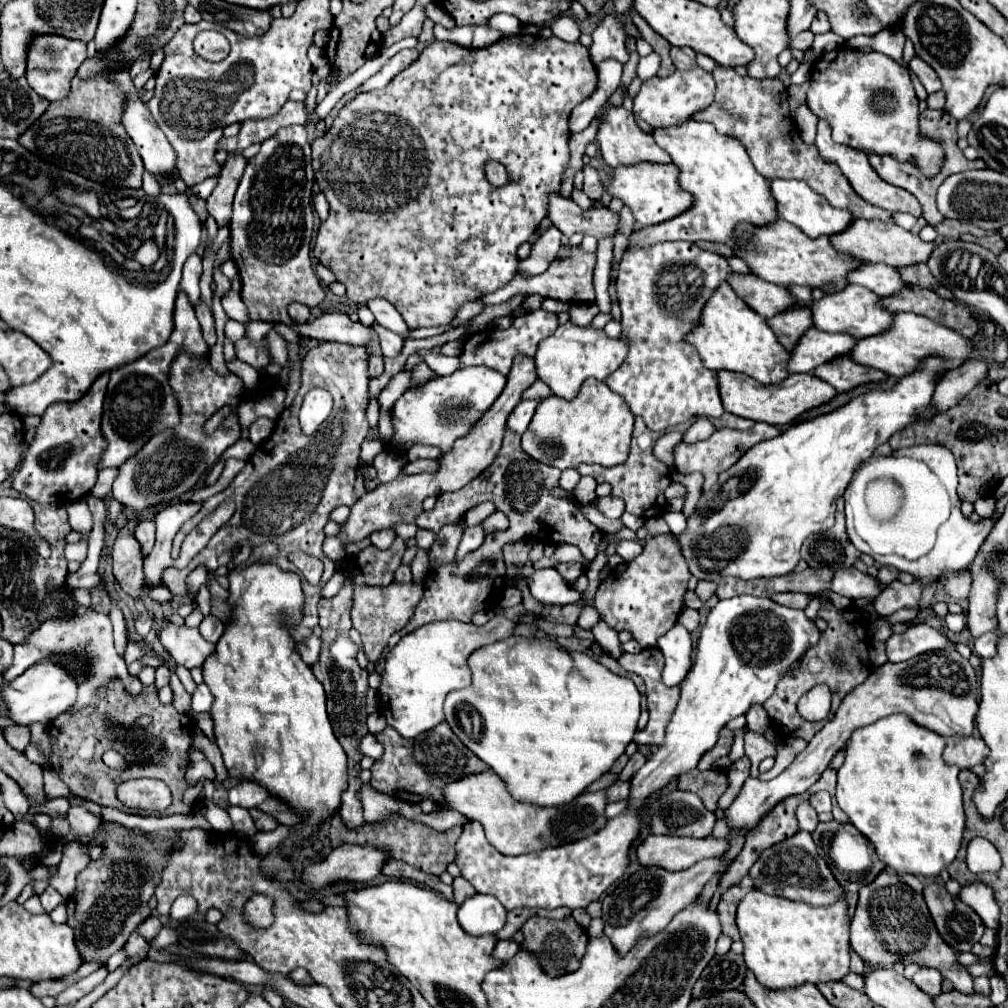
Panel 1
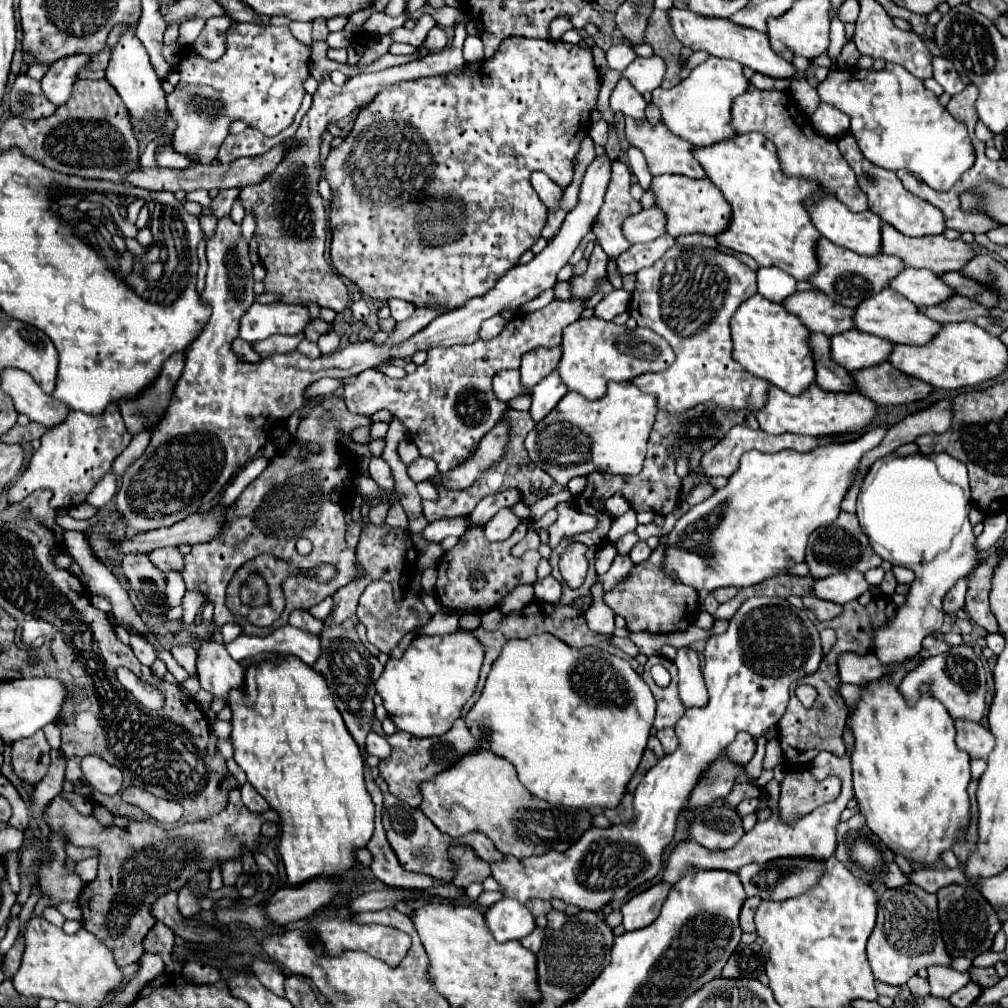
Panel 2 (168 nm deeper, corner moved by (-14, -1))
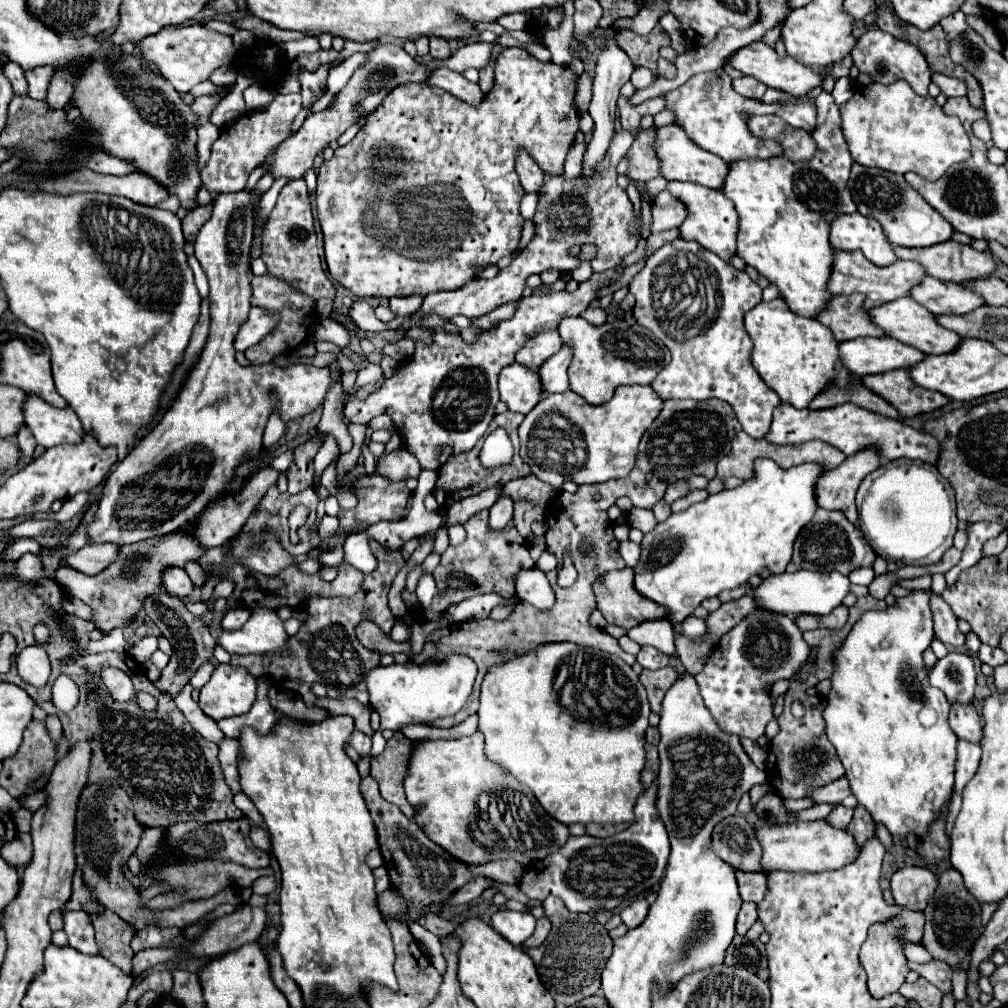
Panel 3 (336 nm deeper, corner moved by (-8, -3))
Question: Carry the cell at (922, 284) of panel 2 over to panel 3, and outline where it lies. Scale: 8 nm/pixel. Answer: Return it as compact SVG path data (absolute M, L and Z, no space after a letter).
M927 276L923 284L913 288L911 298L921 302L921 306L925 306L935 316L967 314L985 304L985 300L971 288L965 288L963 284L945 284L933 276Z

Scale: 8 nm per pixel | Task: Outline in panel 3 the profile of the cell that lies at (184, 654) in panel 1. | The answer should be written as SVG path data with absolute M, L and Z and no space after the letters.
M217 664L211 680L201 688L199 706L213 720L243 716L255 702L255 690L257 680L245 668Z

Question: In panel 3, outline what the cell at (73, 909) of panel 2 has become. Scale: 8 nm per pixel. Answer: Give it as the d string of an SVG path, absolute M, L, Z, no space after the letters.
M81 910L79 912L63 912L63 920L65 920L65 932L69 936L69 946L79 950L81 954L97 956L99 948L95 942L91 916Z

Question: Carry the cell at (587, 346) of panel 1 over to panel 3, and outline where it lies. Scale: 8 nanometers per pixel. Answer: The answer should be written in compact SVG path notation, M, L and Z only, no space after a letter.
M577 316L563 318L557 330L563 342L573 348L573 360L569 366L571 390L583 396L593 406L609 402L617 386L651 384L657 372L661 372L661 368L665 368L665 364L669 364L671 360L665 344L661 344L661 340L653 336L653 332L639 326L637 322L617 320L603 326L593 326Z

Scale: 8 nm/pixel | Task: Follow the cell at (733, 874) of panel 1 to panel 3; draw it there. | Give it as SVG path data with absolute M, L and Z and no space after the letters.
M839 778L831 784L827 784L825 788L819 788L817 792L811 794L811 798L821 804L821 802L841 802L843 798L851 796L851 788L849 788L849 782L845 778Z

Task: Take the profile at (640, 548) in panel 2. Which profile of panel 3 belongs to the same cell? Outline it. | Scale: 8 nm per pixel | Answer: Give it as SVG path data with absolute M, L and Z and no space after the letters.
M625 540L625 542L619 544L617 552L619 552L619 556L625 560L625 564L627 564L629 568L633 568L633 566L637 564L637 560L639 560L641 548L639 548L639 544L635 544L635 542L631 542L631 540Z

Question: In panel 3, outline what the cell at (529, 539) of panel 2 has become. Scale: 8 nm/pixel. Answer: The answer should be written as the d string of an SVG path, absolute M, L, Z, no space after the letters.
M519 500L515 502L515 516L513 516L515 524L517 524L517 530L521 536L525 536L527 540L533 538L533 532L531 532L531 524L535 520L543 520L543 508L531 504L529 500Z

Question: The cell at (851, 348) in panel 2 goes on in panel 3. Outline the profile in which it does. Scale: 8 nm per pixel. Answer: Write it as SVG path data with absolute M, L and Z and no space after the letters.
M891 336L841 342L839 356L843 364L859 378L867 374L883 374L899 368L909 370L925 358L921 350L901 344Z

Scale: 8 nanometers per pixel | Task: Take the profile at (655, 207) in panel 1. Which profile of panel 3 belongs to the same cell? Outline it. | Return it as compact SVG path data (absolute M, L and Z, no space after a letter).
M669 182L667 190L673 196L685 200L689 204L689 216L685 224L681 224L681 238L697 240L703 248L715 252L721 260L729 262L731 256L737 254L737 232L739 232L739 216L735 204L719 190L711 190L705 186L697 186L693 182Z

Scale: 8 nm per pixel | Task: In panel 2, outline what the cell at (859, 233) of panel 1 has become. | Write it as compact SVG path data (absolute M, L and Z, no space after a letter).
M889 224L881 226L881 252L901 258L903 264L907 264L911 268L927 268L927 270L931 270L935 274L961 270L963 262L967 262L967 258L971 258L971 254L975 254L975 250L969 244L965 244L961 238L959 240L947 240L945 236L909 238L909 236L901 234L899 230L895 230Z

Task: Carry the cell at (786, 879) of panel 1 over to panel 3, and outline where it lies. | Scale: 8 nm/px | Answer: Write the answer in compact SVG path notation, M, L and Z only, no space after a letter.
M737 872L737 886L739 886L741 900L755 902L755 904L761 902L765 896L765 882L767 882L767 876Z

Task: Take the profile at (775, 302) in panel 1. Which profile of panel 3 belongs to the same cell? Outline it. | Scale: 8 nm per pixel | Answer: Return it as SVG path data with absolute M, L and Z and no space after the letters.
M851 294L851 296L835 296L821 318L817 320L833 330L833 336L839 342L855 340L859 336L883 336L885 332L875 326L869 318L869 312L863 308L865 296Z

